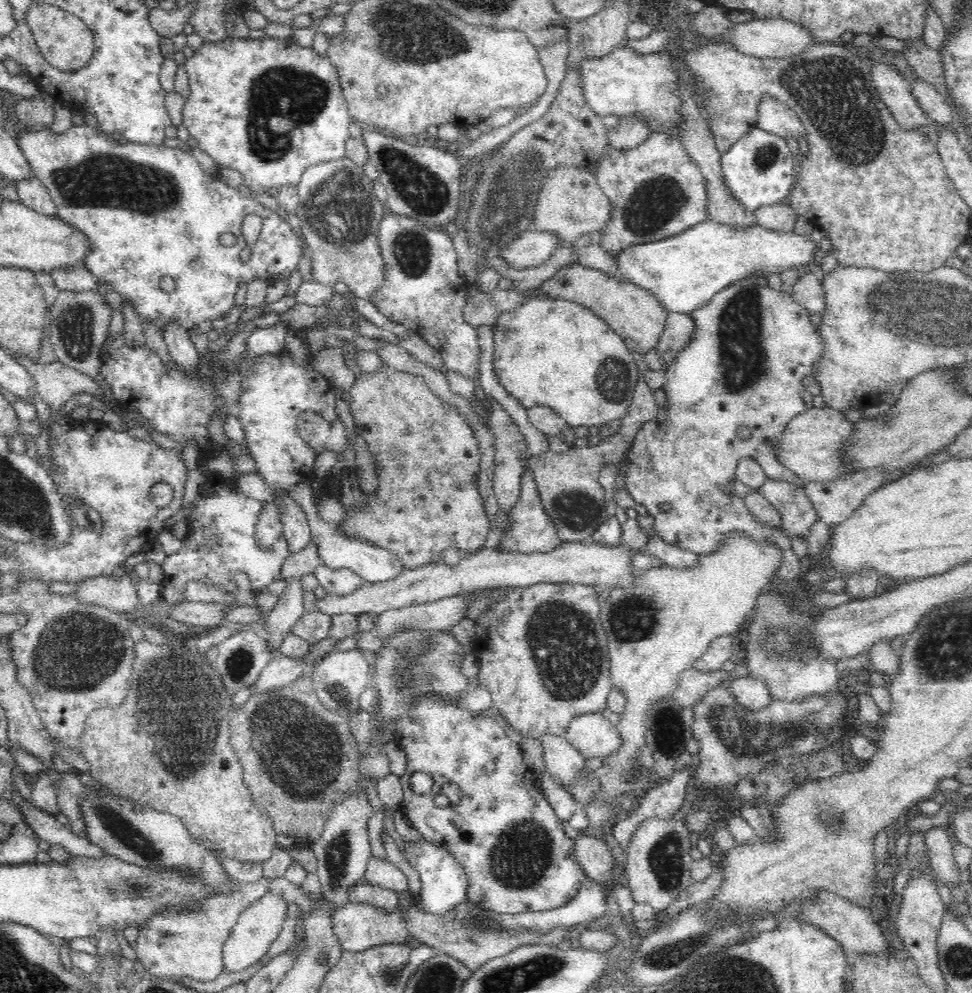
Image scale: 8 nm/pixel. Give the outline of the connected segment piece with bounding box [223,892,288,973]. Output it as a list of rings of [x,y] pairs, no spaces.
[[[266,892],[260,900],[252,903],[238,916],[238,922],[232,926],[230,934],[223,946],[223,970],[226,973],[237,973],[256,964],[280,932],[282,923],[286,920],[288,904],[279,895]]]

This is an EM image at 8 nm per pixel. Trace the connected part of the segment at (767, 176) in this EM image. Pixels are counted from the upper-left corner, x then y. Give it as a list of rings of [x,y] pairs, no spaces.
[[[757,126],[751,128],[728,152],[722,154],[720,163],[726,188],[752,214],[756,214],[756,208],[760,206],[786,202],[798,166],[785,138]]]

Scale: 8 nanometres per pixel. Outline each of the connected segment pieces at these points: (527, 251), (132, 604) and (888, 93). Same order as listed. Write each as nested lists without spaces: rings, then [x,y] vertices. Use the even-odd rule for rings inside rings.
[[[530,229],[510,240],[499,258],[510,267],[536,268],[550,260],[550,256],[564,244],[556,233]]]
[[[98,576],[80,581],[76,597],[82,603],[103,606],[117,613],[133,614],[142,603],[136,594],[131,577]]]
[[[878,63],[872,70],[872,77],[880,98],[901,126],[907,130],[925,129],[928,122],[933,123],[914,99],[913,86],[904,80],[893,65]]]

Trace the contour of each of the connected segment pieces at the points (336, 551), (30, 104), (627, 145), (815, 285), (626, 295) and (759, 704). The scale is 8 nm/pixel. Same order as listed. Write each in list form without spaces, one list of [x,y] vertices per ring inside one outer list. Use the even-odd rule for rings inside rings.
[[[308,481],[302,482],[302,484],[298,484],[296,488],[290,489],[290,495],[292,495],[292,499],[302,507],[302,511],[306,514],[306,519],[311,529],[311,541],[314,541],[316,544],[320,561],[322,561],[321,565],[334,571],[350,569],[356,573],[356,575],[360,576],[365,583],[394,580],[396,576],[405,570],[394,552],[379,548],[372,542],[365,542],[364,540],[347,536],[343,530],[337,528],[335,524],[328,524],[326,520],[322,520],[312,499],[312,488]]]
[[[40,92],[37,97],[26,97],[16,103],[14,114],[23,127],[50,128],[54,124],[54,103],[52,96]]]
[[[638,116],[619,118],[619,123],[607,131],[608,150],[626,151],[641,146],[652,132]]]
[[[810,269],[803,270],[793,286],[792,299],[798,304],[805,306],[811,314],[824,312],[825,293],[822,283],[816,279]]]
[[[564,264],[552,278],[542,284],[542,292],[552,299],[564,299],[581,304],[590,309],[596,316],[624,339],[632,352],[646,354],[656,348],[660,334],[666,328],[669,310],[648,290],[636,284],[610,276],[606,272],[588,268],[582,264]]]
[[[749,675],[736,677],[729,683],[732,696],[738,704],[752,712],[766,708],[771,702],[771,694],[766,683]]]

